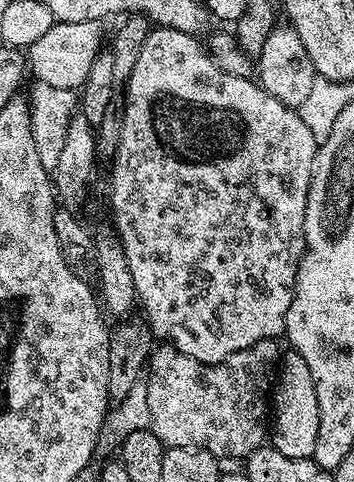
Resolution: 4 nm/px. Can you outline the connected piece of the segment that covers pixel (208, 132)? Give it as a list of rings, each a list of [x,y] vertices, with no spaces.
[[[156,26],[151,29],[148,36],[145,37],[145,43],[141,47],[141,53],[138,54],[137,65],[133,68],[133,73],[126,84],[127,104],[124,107],[124,129],[121,132],[120,144],[117,145],[115,158],[110,161],[111,176],[107,179],[107,203],[111,206],[111,219],[115,222],[114,234],[117,236],[117,242],[123,248],[125,261],[129,263],[129,273],[133,275],[133,289],[137,300],[138,310],[143,310],[142,318],[145,320],[148,330],[156,340],[166,341],[170,346],[175,347],[181,353],[193,357],[202,363],[220,363],[225,361],[233,353],[241,353],[241,349],[249,349],[249,345],[257,345],[257,341],[262,339],[278,340],[284,334],[283,326],[285,317],[289,313],[289,305],[295,296],[295,278],[299,262],[303,256],[305,245],[305,205],[309,201],[309,181],[313,173],[313,161],[317,150],[317,140],[313,133],[305,126],[305,121],[301,121],[298,110],[293,107],[287,107],[277,97],[273,97],[269,92],[263,90],[255,79],[246,79],[245,77],[232,77],[230,73],[225,73],[211,60],[211,56],[204,44],[198,38],[189,33],[181,33],[177,29]]]

